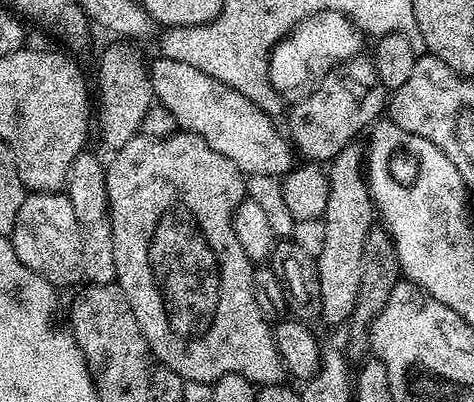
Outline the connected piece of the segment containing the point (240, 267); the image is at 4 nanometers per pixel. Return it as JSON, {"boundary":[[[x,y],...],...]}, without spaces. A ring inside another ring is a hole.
{"boundary":[[[182,131],[174,133],[172,137],[165,139],[149,139],[142,135],[129,139],[125,147],[114,150],[115,157],[110,162],[106,162],[107,171],[107,194],[109,195],[109,211],[111,212],[111,226],[113,227],[113,263],[115,264],[115,281],[119,290],[129,299],[129,307],[133,307],[133,315],[137,319],[137,327],[141,327],[141,335],[151,348],[151,353],[169,371],[176,373],[184,381],[209,381],[214,383],[221,379],[221,375],[226,373],[236,373],[245,375],[256,385],[278,385],[284,380],[285,370],[281,355],[277,355],[275,346],[275,335],[272,326],[261,315],[257,307],[257,299],[253,299],[253,262],[241,251],[241,243],[237,243],[237,235],[233,231],[233,215],[237,208],[245,199],[245,177],[239,172],[237,166],[232,161],[225,159],[225,155],[217,155],[209,143],[205,143],[203,137],[198,137],[196,133],[184,133]],[[163,325],[215,325],[211,330],[211,337],[207,341],[199,341],[195,349],[179,349],[179,345],[171,345],[171,337],[163,333]]]}

